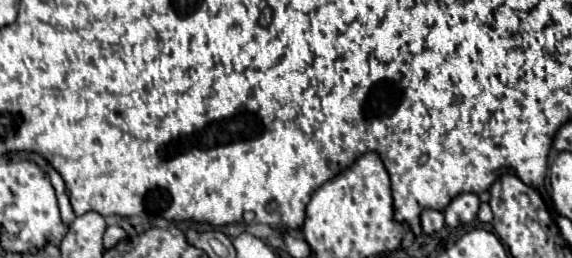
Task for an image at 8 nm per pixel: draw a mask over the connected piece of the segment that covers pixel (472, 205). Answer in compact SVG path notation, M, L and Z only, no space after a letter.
M458 194L448 208L444 210L444 218L446 218L446 226L460 226L460 224L468 224L476 218L478 214L478 206L480 200L476 194Z

